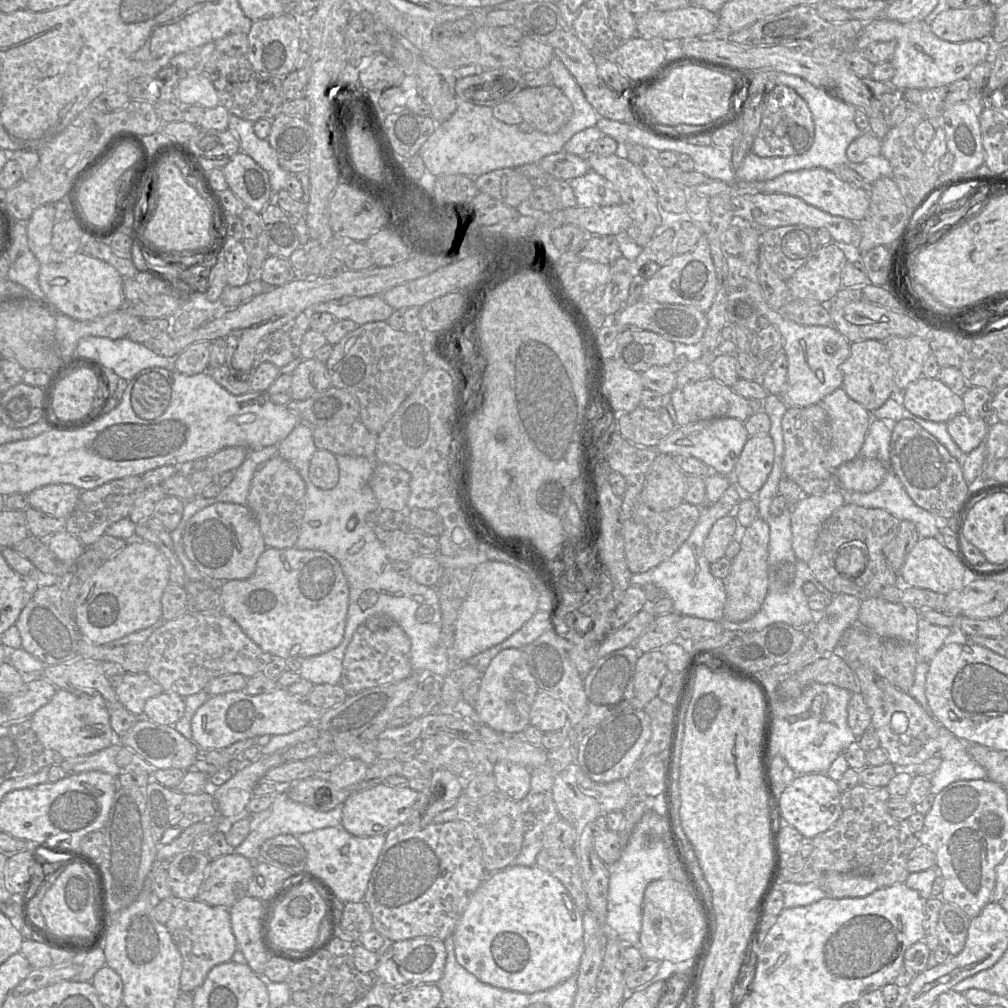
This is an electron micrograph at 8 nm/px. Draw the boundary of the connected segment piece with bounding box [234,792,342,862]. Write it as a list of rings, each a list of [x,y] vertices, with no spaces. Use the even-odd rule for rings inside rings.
[[[281,792],[275,795],[265,795],[265,796],[271,796],[272,803],[269,807],[269,816],[264,819],[261,823],[254,826],[254,829],[250,831],[248,836],[245,838],[245,840],[236,848],[234,848],[234,853],[240,854],[252,862],[259,861],[259,850],[261,845],[268,839],[273,838],[278,835],[299,835],[302,833],[314,831],[321,828],[327,828],[327,827],[337,827],[341,826],[341,820],[342,820],[342,807],[341,805],[336,806],[335,808],[328,810],[328,811],[319,811],[311,806],[296,802],[291,800],[285,792]]]

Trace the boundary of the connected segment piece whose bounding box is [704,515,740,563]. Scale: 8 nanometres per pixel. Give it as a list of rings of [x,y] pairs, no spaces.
[[[733,515],[718,519],[712,526],[704,542],[704,555],[710,563],[725,556],[729,543],[734,540],[734,534],[739,522]]]

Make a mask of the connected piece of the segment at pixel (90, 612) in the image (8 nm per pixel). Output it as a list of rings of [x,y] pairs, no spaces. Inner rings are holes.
[[[132,539],[84,583],[74,608],[76,624],[86,638],[100,645],[146,629],[162,618],[161,600],[169,583],[169,562],[163,552],[153,543]]]

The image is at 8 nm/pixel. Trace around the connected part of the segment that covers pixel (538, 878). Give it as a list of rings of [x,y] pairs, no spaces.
[[[512,864],[487,874],[466,906],[453,936],[456,959],[462,967],[486,984],[523,993],[547,990],[577,975],[584,953],[583,913],[566,887],[537,865]]]

